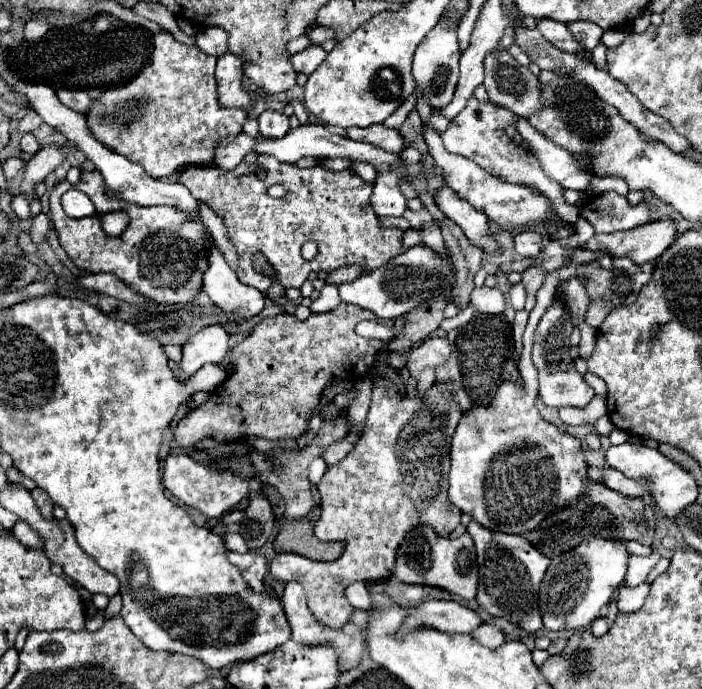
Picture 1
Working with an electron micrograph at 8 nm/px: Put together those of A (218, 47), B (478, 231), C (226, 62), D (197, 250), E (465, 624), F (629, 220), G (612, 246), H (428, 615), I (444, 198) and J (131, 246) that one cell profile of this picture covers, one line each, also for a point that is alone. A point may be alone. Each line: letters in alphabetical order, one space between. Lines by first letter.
A
B I
C
D J
E H
F
G

